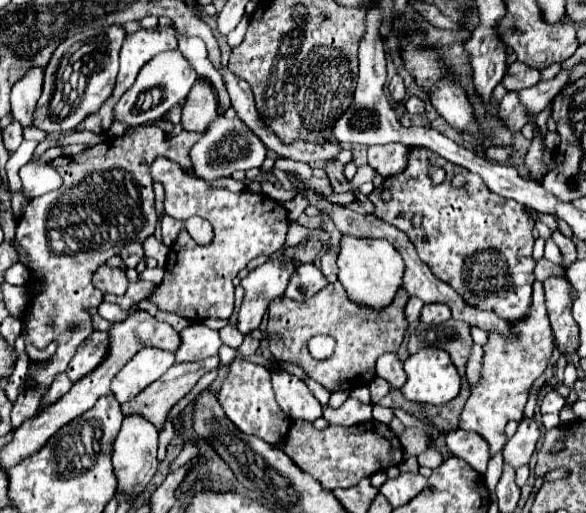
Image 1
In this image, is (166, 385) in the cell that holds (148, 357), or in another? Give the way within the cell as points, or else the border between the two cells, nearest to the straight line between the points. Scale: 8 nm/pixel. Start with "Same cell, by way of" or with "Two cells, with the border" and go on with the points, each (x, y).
Two cells, with the border (121, 404), (136, 398), (137, 394), (140, 394), (147, 386), (156, 382), (176, 363)

